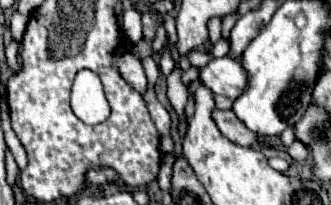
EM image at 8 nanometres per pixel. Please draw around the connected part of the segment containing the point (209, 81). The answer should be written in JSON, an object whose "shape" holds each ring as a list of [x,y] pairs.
{"shape":[[[213,58],[205,66],[199,68],[199,82],[205,84],[211,92],[223,94],[227,98],[239,96],[247,84],[247,76],[243,76],[243,66],[239,60],[231,58]]]}

